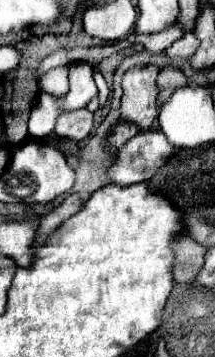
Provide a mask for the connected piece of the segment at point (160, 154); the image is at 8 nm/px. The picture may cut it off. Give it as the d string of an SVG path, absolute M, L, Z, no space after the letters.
M145 130L131 138L115 158L115 164L109 168L109 182L121 186L131 186L145 182L155 176L165 158L171 158L177 152L175 146L169 146L161 130Z

